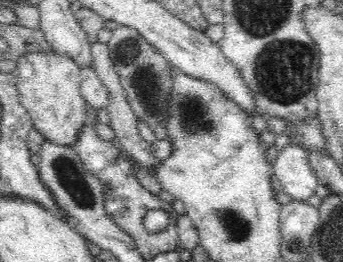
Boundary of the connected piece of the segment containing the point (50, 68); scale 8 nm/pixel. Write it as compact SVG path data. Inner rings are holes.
M52 48L49 51L31 51L16 59L16 86L23 107L31 116L34 128L59 145L72 146L79 130L86 123L86 101L80 92L80 67L68 55L61 55Z

